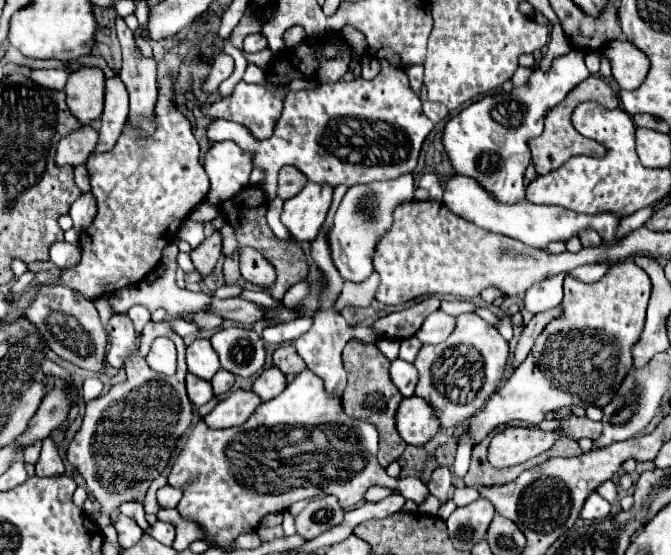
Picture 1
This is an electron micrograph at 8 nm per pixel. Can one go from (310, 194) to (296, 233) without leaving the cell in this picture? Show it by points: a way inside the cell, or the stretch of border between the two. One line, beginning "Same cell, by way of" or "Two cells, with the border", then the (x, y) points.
Same cell, by way of (304, 200), (296, 230)

